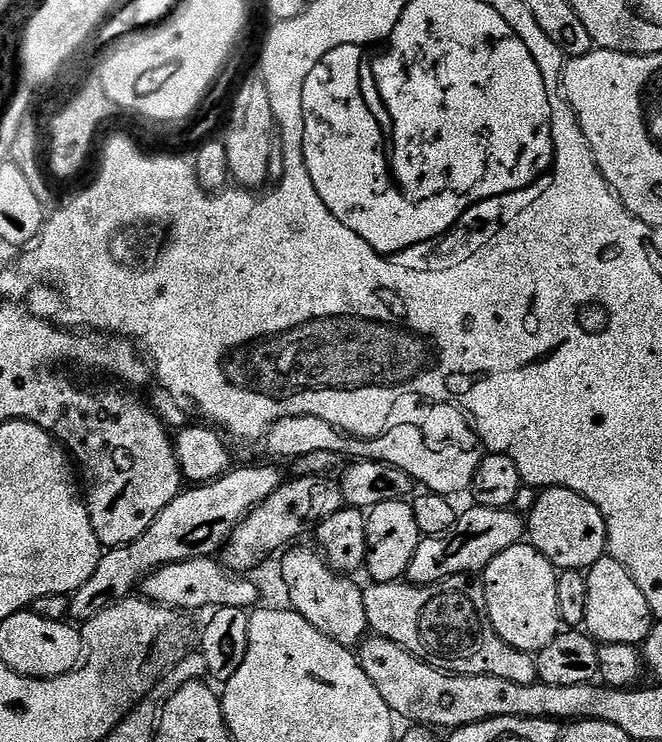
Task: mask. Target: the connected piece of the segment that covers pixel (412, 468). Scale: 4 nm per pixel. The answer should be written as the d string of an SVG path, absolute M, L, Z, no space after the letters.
M449 408L442 409L438 417L433 417L433 421L428 421L421 429L414 425L401 426L375 437L349 436L316 415L284 416L272 424L264 443L272 455L289 460L324 451L341 454L353 461L381 461L402 470L415 481L421 481L427 491L455 496L471 489L484 452L479 435L469 424L469 417L449 412Z

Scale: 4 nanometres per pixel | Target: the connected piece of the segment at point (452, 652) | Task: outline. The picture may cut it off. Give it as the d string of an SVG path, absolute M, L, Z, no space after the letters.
M463 575L447 576L446 579L433 584L407 582L377 584L372 582L369 585L364 588L364 605L369 629L375 635L393 640L395 644L402 646L419 660L426 660L444 672L451 672L453 676L493 676L494 678L506 678L506 682L537 683L535 655L510 646L494 630L494 626L488 620L484 585L479 579Z

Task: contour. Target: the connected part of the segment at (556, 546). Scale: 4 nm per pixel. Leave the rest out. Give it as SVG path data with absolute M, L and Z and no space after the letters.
M546 488L539 493L532 511L526 516L526 536L557 570L587 570L605 559L608 547L606 522L582 494L565 488Z

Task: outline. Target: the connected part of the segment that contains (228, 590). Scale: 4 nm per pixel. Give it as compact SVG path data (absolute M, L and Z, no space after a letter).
M211 556L190 558L182 562L163 564L161 568L149 572L142 581L142 596L143 599L151 600L152 603L169 610L181 608L184 612L196 612L199 608L208 608L207 610L242 608L248 610L257 603L255 600L260 596L255 582L248 579L252 578L229 570L219 559Z

